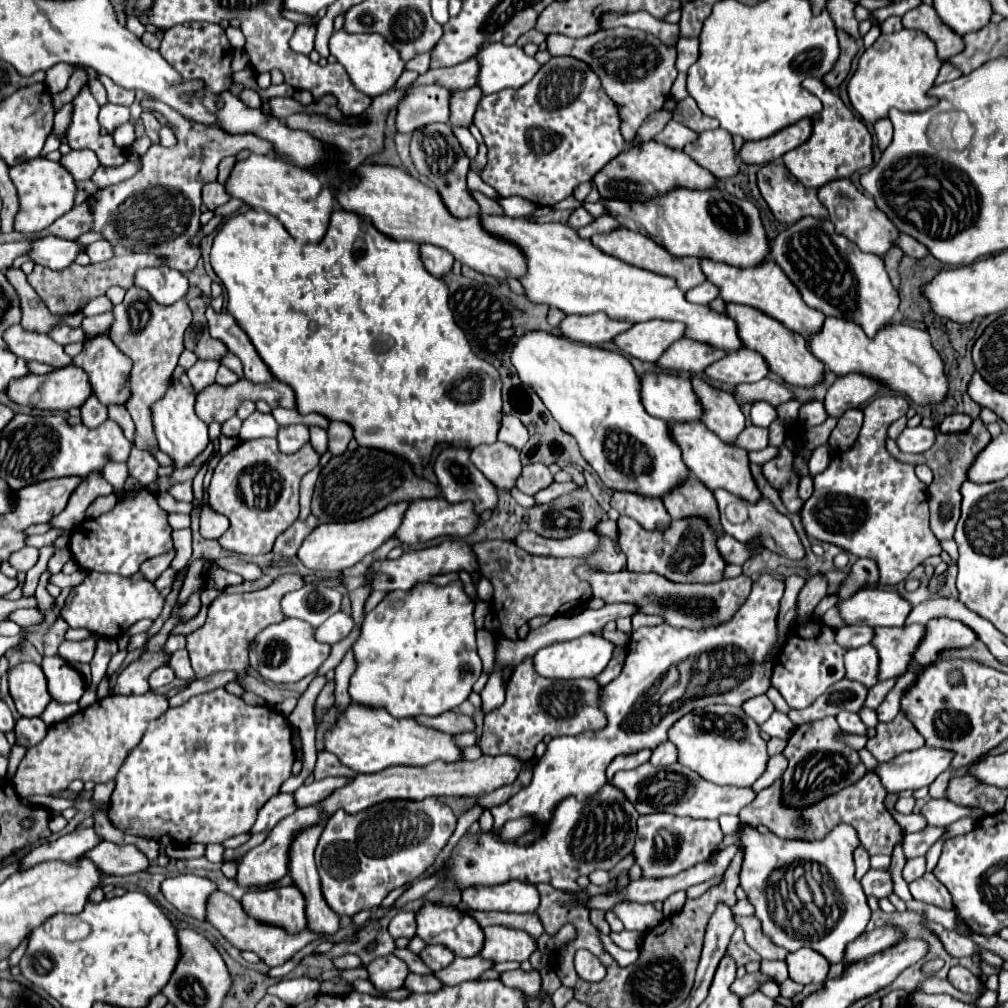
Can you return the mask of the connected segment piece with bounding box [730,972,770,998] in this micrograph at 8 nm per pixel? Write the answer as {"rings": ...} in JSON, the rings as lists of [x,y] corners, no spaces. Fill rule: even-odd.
{"rings":[[[756,972],[756,974],[746,974],[744,978],[732,982],[732,988],[730,988],[730,990],[732,990],[734,994],[738,994],[740,998],[744,998],[744,996],[752,994],[760,982],[766,982],[766,980],[770,980],[770,978],[764,976],[764,974],[760,974],[760,972]]]}

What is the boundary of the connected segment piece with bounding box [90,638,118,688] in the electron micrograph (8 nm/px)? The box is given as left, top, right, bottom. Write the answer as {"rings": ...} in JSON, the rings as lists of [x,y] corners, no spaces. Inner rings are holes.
{"rings":[[[100,638],[94,650],[94,658],[90,662],[92,666],[92,688],[96,688],[104,676],[104,670],[112,658],[112,654],[118,652],[118,644],[116,638]]]}

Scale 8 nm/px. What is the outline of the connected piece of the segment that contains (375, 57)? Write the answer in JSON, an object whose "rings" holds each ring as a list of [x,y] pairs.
{"rings":[[[344,30],[334,32],[330,36],[330,54],[346,68],[354,88],[370,98],[392,90],[406,68],[406,62],[400,58],[400,52],[396,52],[394,46],[390,46],[380,34],[346,34]]]}

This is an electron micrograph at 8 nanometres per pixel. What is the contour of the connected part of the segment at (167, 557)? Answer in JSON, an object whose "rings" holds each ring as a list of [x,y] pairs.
{"rings":[[[172,552],[172,554],[164,554],[164,556],[150,558],[148,562],[144,562],[144,564],[140,566],[138,572],[140,572],[148,582],[154,582],[154,580],[156,580],[156,578],[170,566],[172,558],[174,558],[174,552]]]}

